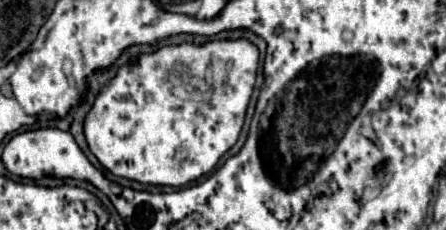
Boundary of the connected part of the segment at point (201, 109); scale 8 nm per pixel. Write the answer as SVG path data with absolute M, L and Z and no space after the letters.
M245 38L163 46L151 54L139 54L137 62L117 68L115 78L101 88L91 110L85 114L83 132L89 150L111 174L141 184L182 187L197 180L199 176L209 174L219 158L237 142L253 92L257 66L259 50Z

